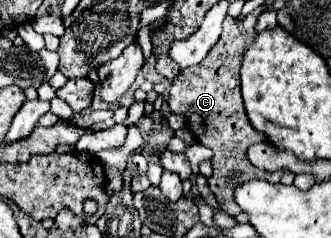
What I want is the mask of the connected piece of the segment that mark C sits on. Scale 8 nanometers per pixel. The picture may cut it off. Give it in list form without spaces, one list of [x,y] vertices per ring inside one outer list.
[[[226,16],[224,30],[216,46],[208,52],[208,56],[200,64],[180,72],[180,76],[172,82],[170,96],[168,96],[170,110],[176,114],[186,114],[188,128],[192,130],[194,138],[202,146],[210,146],[214,150],[214,156],[212,156],[214,174],[208,180],[208,184],[220,208],[226,210],[230,216],[242,214],[240,206],[234,202],[234,182],[228,180],[232,172],[236,170],[242,172],[238,178],[264,178],[264,180],[284,182],[284,184],[294,182],[294,174],[290,170],[266,172],[256,166],[250,166],[250,160],[246,158],[248,146],[256,142],[268,142],[268,138],[262,132],[256,132],[252,124],[248,124],[248,116],[244,112],[244,102],[242,102],[242,92],[240,92],[240,66],[242,66],[244,52],[246,52],[244,34],[240,32],[238,22]]]

